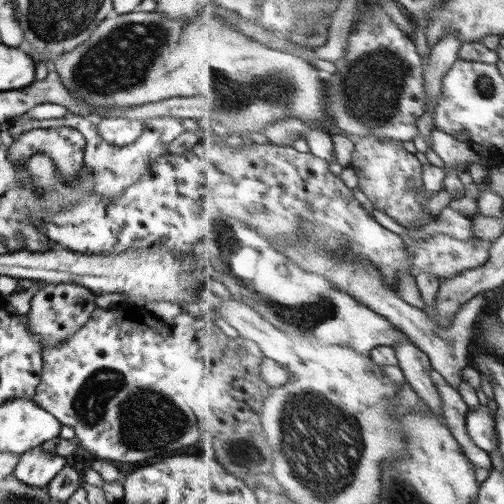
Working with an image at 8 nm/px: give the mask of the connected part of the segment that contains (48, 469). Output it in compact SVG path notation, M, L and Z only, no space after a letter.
M37 446L20 454L13 475L34 488L47 488L48 483L65 467L66 457L48 454Z

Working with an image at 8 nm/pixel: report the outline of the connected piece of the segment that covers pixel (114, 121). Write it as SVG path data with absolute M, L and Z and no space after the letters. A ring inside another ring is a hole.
M102 118L97 121L97 129L106 142L122 147L136 143L145 126L136 119Z

